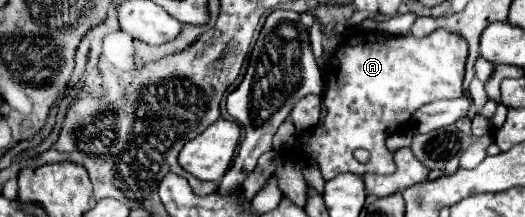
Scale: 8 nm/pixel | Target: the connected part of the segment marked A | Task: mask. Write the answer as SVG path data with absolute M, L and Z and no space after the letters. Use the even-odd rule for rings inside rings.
M356 30L348 34L344 44L334 52L324 72L324 82L326 82L324 102L328 108L326 120L320 126L314 126L310 132L300 134L294 150L308 152L312 158L316 158L324 180L330 180L346 172L356 176L362 176L366 172L392 174L396 166L392 160L392 152L386 148L386 138L402 130L420 106L440 98L464 96L462 80L464 80L466 56L468 56L468 46L464 44L464 40L460 40L460 36L448 30L434 30L432 34L424 38L416 38L410 34L408 36L378 36L368 30ZM356 148L366 148L372 154L368 164L360 164L354 158Z

